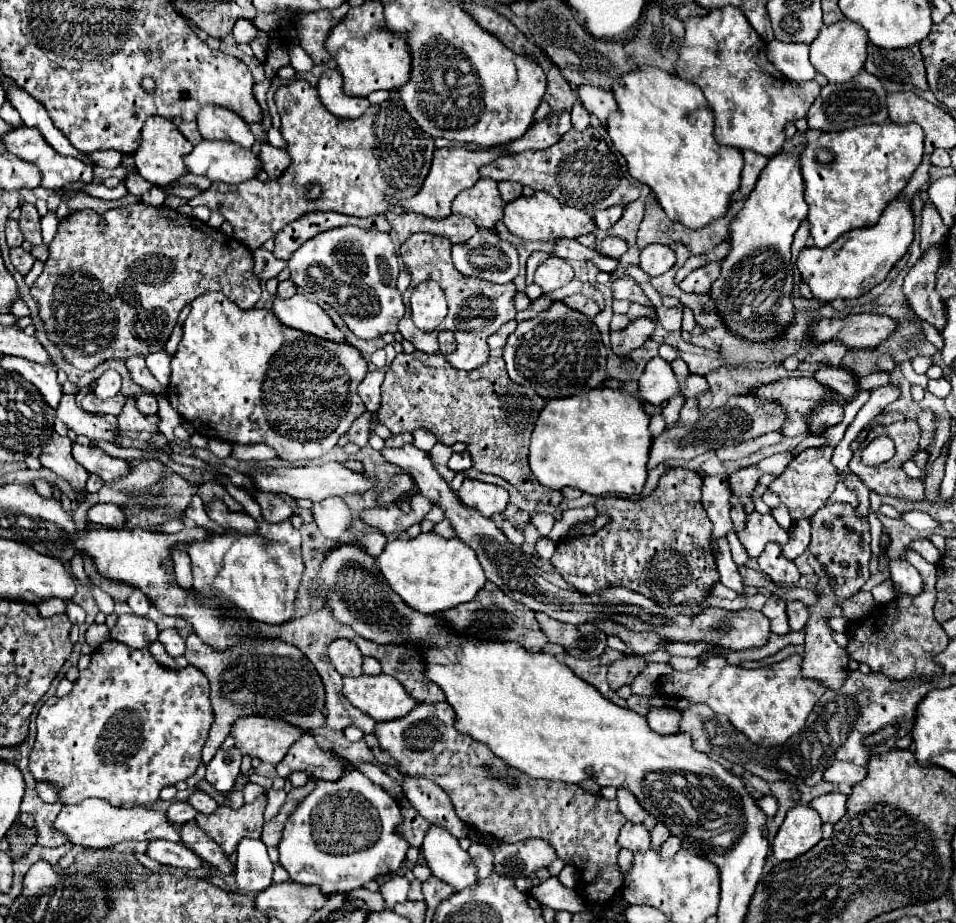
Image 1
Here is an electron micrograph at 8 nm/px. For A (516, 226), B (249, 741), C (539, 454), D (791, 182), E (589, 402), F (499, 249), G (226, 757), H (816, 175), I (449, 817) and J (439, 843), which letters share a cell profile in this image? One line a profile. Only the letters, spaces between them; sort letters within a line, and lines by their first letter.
A
B
C E
D
F
G
H
I
J

